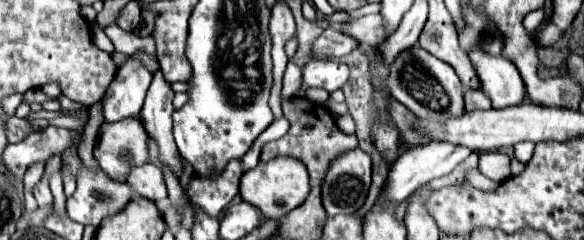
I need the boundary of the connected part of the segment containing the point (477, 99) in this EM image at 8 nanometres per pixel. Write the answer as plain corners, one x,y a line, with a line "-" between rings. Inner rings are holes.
466,90
466,92
464,92
464,100
466,100
466,110
468,110
468,112
472,112
472,110
476,110
476,108
480,108
480,110
492,108
488,96
486,96
482,90

